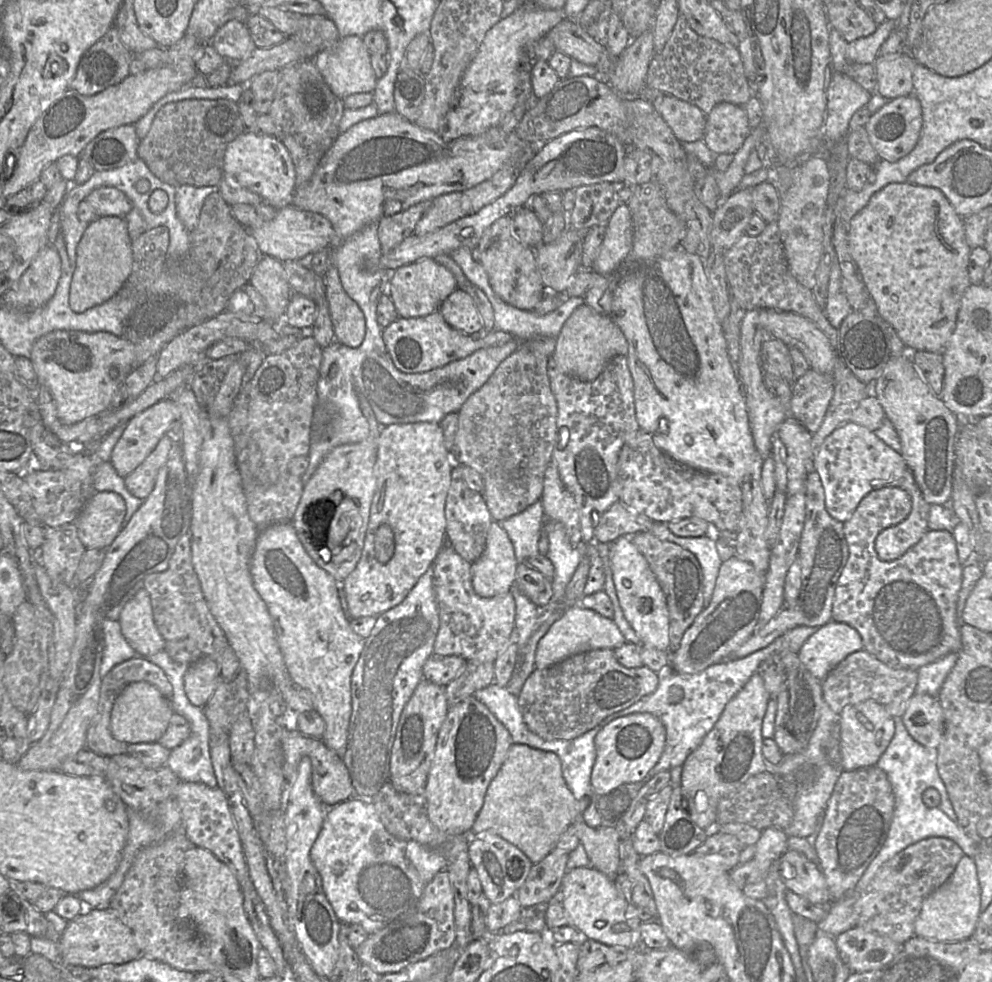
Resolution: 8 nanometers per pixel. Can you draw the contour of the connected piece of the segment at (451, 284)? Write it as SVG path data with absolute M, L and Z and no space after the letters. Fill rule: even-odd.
M422 258L391 272L387 293L399 317L424 317L439 310L442 302L457 288L455 276L434 258Z

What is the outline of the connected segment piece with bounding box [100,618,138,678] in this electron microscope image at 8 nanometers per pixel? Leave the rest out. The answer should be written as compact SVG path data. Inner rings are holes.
M106 618L102 623L102 628L105 644L100 666L101 678L105 677L116 665L138 656L123 636L118 621Z

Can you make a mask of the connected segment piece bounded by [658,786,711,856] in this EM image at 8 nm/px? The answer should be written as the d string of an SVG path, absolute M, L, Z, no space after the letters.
M681 787L673 788L664 826L659 833L660 851L670 856L688 855L700 847L711 834L701 829L685 808Z

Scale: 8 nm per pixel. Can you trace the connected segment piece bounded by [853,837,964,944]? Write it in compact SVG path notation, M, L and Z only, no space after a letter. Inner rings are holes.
M930 837L916 842L885 862L853 906L856 926L903 944L914 935L914 923L924 899L943 885L964 856L951 839Z

